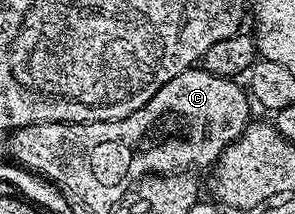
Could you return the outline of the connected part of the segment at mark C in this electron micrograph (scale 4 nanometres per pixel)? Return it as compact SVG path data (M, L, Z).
M204 70L184 72L175 78L171 78L171 82L163 85L143 107L135 110L135 114L131 114L127 119L123 120L123 126L129 126L129 138L135 140L149 128L149 124L157 116L161 116L165 110L169 110L173 106L173 110L177 110L179 116L185 116L187 122L197 120L199 124L213 124L213 132L221 132L221 124L225 124L225 137L233 141L240 135L242 128L250 119L249 104L251 105L246 89L242 85L241 89L236 84L237 82L233 78L212 76Z

